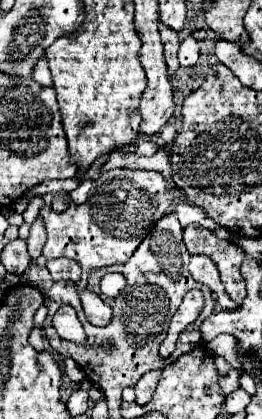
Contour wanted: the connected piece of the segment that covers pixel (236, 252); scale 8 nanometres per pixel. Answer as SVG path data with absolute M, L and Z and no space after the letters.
M189 225L183 229L183 243L189 255L207 255L215 261L221 281L229 293L229 297L241 305L245 299L245 281L239 271L243 261L243 249L231 241L223 241L215 237L209 229L199 225Z

